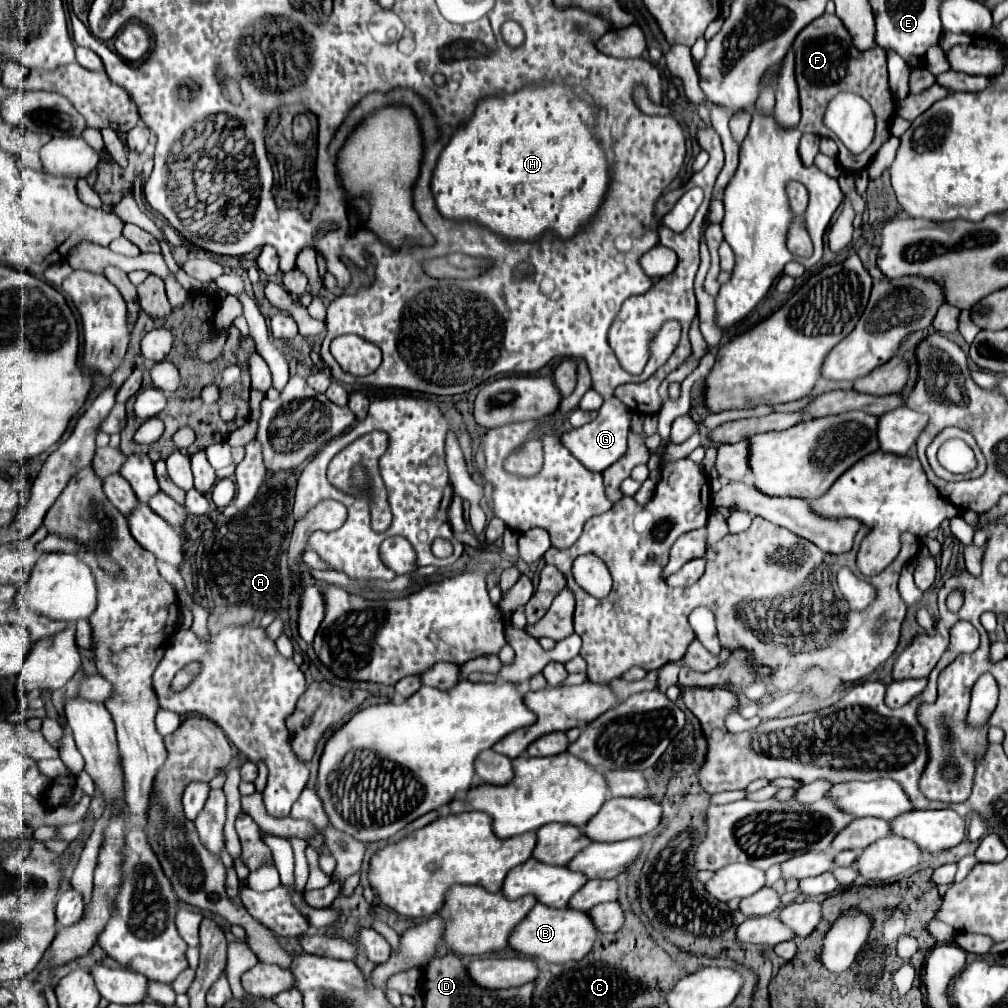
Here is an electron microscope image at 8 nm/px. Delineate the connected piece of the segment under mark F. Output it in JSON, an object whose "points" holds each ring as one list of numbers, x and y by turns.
{"points":[[825,13,817,21,809,23,797,35,797,39,793,43,793,53,795,53,795,81,797,81,797,89,799,89,799,103,801,103,801,123,799,123,801,133,813,133,819,137,835,137,823,125,823,113,825,113,831,97,835,97,835,93,839,93,839,91,853,91,853,93,861,95,865,101,869,101,869,105,873,107,873,113,877,117,877,129,875,129,875,141,871,143,871,147,863,155,853,155,853,153,849,153,847,147,837,143,839,145,839,155,837,155,839,165,847,173,863,171,871,163,871,159,875,157,879,147,891,137,889,123,897,109,897,101,889,89,885,51,879,47,873,51,865,51,865,53,857,51,851,43,851,37,849,37,845,25,841,23,841,19,837,15]]}

